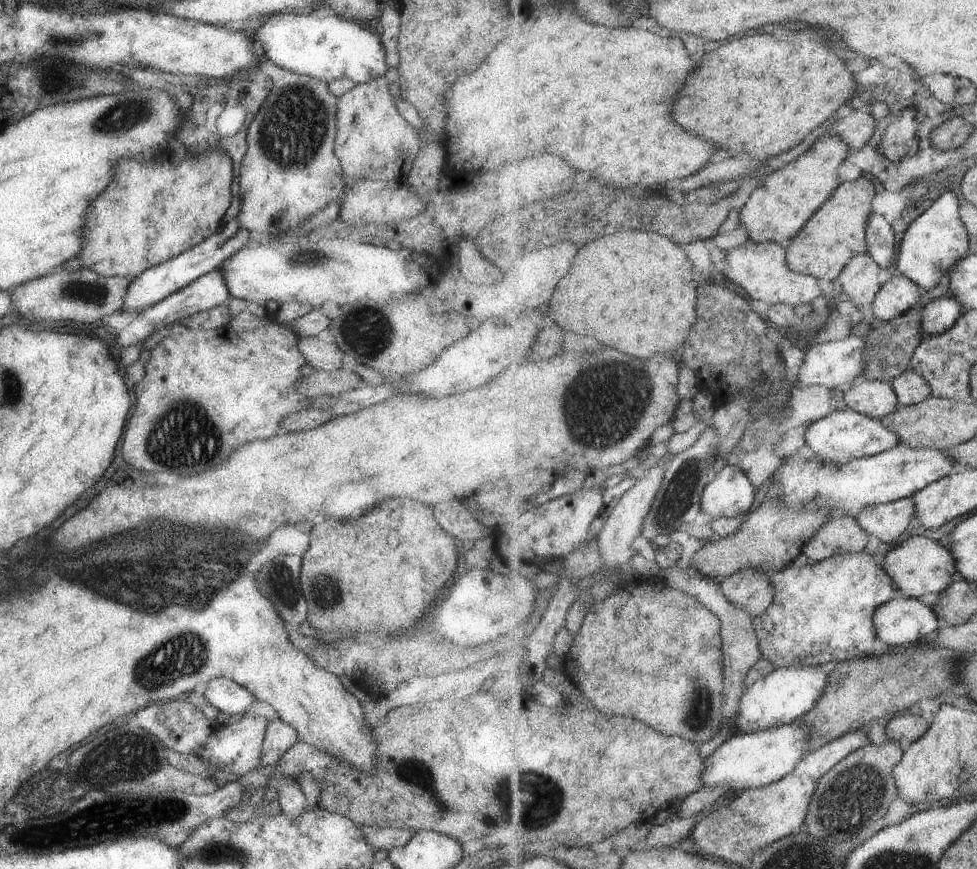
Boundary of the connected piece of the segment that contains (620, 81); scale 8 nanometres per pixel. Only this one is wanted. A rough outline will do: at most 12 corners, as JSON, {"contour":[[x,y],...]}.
{"contour":[[533,10],[439,99],[449,166],[662,189],[681,40]]}

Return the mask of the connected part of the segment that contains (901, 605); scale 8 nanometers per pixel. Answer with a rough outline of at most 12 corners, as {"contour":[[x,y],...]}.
{"contour":[[907,596],[874,614],[890,648],[919,643],[944,625],[928,603]]}

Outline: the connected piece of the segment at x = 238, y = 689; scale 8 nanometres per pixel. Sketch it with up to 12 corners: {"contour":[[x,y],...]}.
{"contour":[[211,677],[200,692],[211,706],[233,718],[255,700],[247,689]]}

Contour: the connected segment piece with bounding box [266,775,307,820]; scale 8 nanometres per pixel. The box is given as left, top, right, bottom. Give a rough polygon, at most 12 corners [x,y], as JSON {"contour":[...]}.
{"contour":[[274,775],[266,786],[278,792],[280,812],[297,820],[307,810],[293,778]]}

